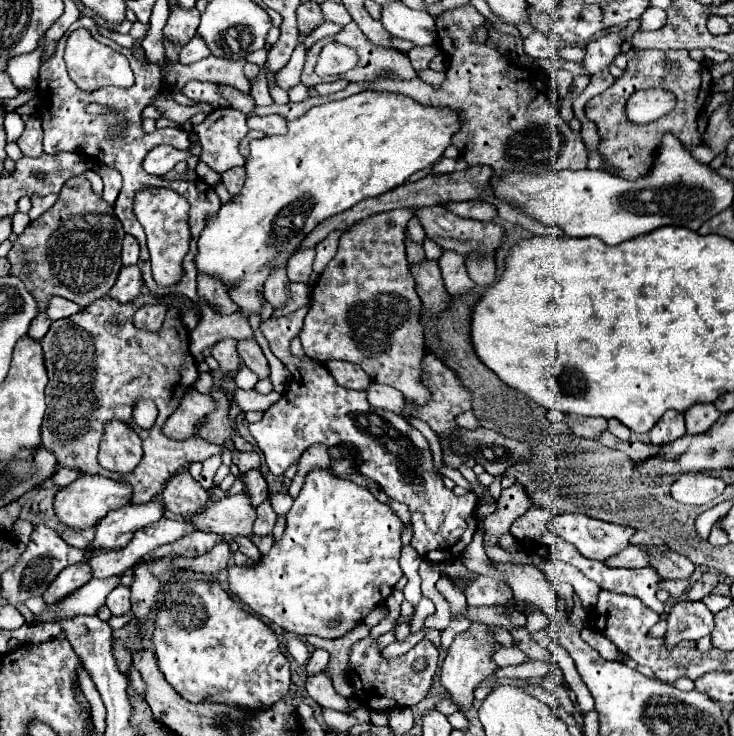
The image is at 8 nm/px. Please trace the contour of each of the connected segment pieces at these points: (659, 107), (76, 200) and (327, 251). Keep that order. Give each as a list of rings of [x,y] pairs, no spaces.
[[[648,88],[648,90],[634,92],[628,98],[626,114],[632,122],[646,124],[646,122],[658,120],[660,116],[668,114],[674,108],[674,104],[676,104],[676,98],[670,92],[664,92],[658,88]]]
[[[76,176],[76,178],[68,180],[68,184],[64,184],[56,204],[50,210],[46,210],[34,224],[30,224],[18,236],[18,240],[14,242],[14,246],[8,254],[8,260],[12,264],[10,274],[24,280],[26,288],[38,300],[40,310],[46,310],[48,296],[62,296],[62,298],[68,298],[68,300],[76,302],[78,306],[86,308],[94,300],[106,296],[108,290],[114,286],[116,276],[122,268],[122,264],[120,264],[122,238],[124,238],[124,230],[122,230],[120,220],[114,216],[112,206],[106,200],[102,200],[100,194],[96,194],[92,190],[90,182],[84,176]]]
[[[332,232],[316,246],[316,260],[314,260],[314,272],[316,274],[321,274],[326,268],[326,264],[335,256],[340,234],[342,232]]]

